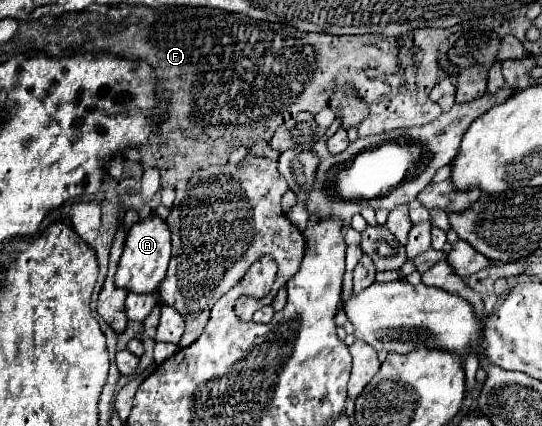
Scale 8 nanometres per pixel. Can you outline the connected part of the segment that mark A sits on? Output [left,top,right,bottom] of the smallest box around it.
[115,215,171,293]

